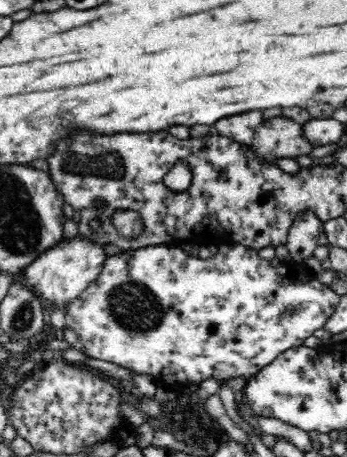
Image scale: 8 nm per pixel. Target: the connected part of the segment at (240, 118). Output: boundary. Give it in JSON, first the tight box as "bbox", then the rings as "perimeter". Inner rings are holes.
{"bbox":[215,112,263,145],"perimeter":[[[245,112],[231,118],[221,118],[221,122],[215,122],[215,128],[223,136],[231,136],[241,144],[251,145],[255,130],[261,126],[261,122],[263,122],[261,112]]]}

